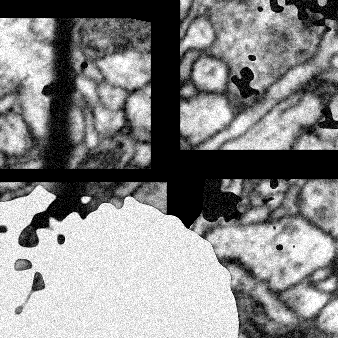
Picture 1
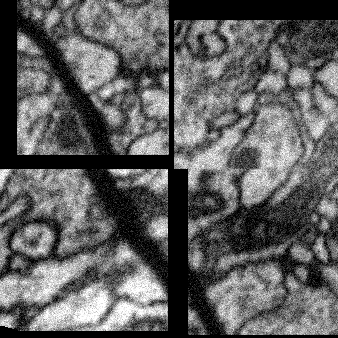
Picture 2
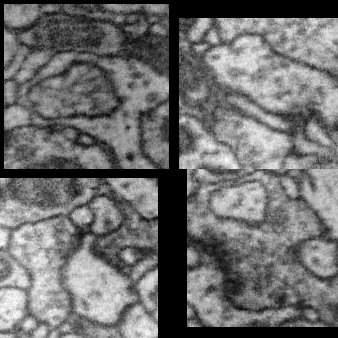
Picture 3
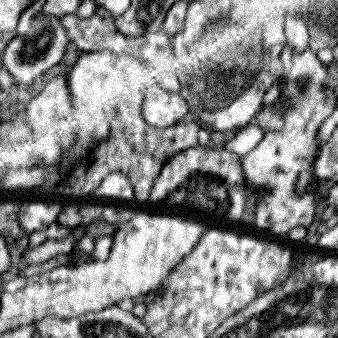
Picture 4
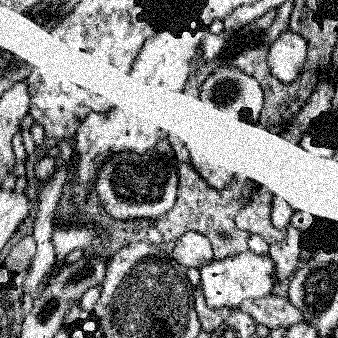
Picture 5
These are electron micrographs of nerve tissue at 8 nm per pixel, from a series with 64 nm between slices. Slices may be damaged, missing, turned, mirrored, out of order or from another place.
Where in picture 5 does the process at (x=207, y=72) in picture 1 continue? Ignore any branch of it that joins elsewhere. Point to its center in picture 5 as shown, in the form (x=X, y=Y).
(x=286, y=55)

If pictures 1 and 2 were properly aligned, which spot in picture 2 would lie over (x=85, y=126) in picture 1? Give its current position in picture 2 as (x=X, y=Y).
(x=299, y=135)

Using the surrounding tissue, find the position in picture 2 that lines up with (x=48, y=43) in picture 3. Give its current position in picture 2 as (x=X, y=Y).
(x=330, y=134)

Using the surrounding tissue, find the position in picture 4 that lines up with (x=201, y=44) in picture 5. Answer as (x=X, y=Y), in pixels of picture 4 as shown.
(x=122, y=243)

